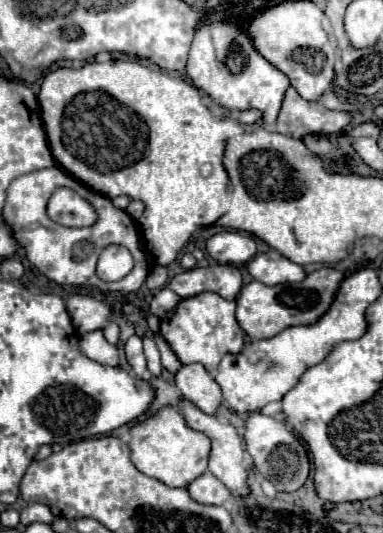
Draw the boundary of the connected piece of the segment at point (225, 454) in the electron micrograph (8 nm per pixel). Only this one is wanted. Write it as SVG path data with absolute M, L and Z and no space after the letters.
M181 397L181 401L179 401L179 411L181 411L181 415L185 417L185 423L187 423L191 429L201 431L201 433L205 433L205 435L211 439L209 471L211 471L219 481L223 481L225 487L227 487L233 495L247 495L247 493L249 493L249 489L247 489L247 469L241 465L245 451L243 451L241 439L237 437L235 427L229 425L229 423L221 423L221 421L219 421L217 417L213 417L213 415L203 413L197 405L193 405L193 403L191 403L189 399L185 399L185 397Z

